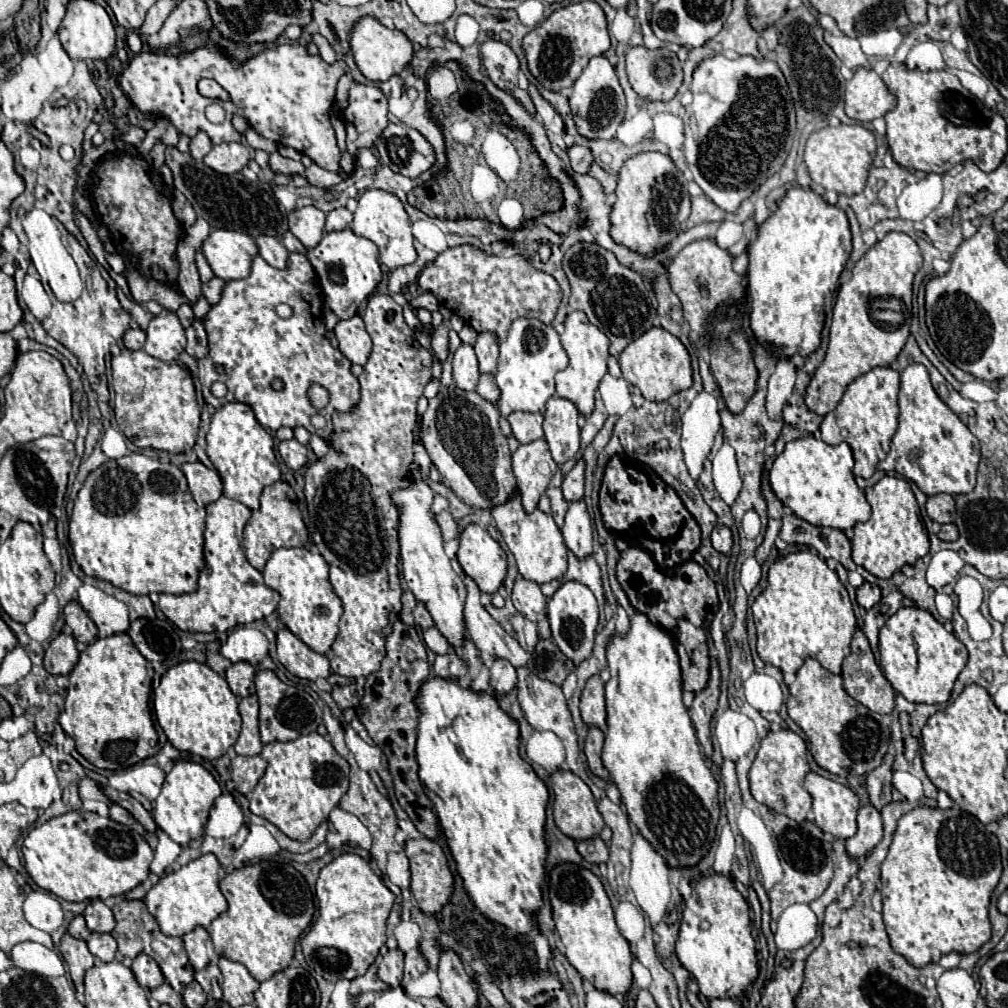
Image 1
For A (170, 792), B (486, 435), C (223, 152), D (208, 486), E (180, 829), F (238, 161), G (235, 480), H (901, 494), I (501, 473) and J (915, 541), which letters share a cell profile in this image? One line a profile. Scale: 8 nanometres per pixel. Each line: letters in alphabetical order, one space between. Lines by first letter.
A E
B I
C F
D
G
H J

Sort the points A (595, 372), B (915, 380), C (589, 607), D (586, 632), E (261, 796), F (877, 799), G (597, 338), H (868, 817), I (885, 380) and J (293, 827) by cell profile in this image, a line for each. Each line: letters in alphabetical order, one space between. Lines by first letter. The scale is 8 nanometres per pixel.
A G
B
C D
E J
F
H
I

